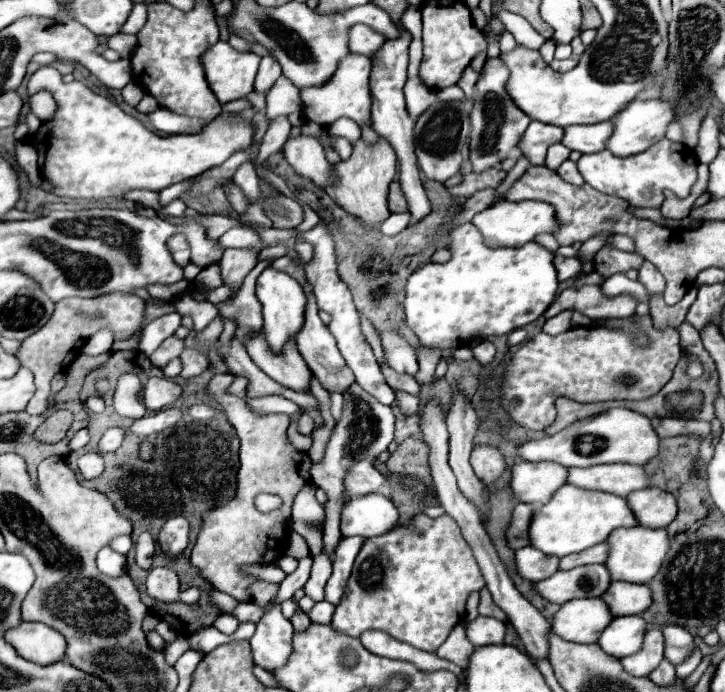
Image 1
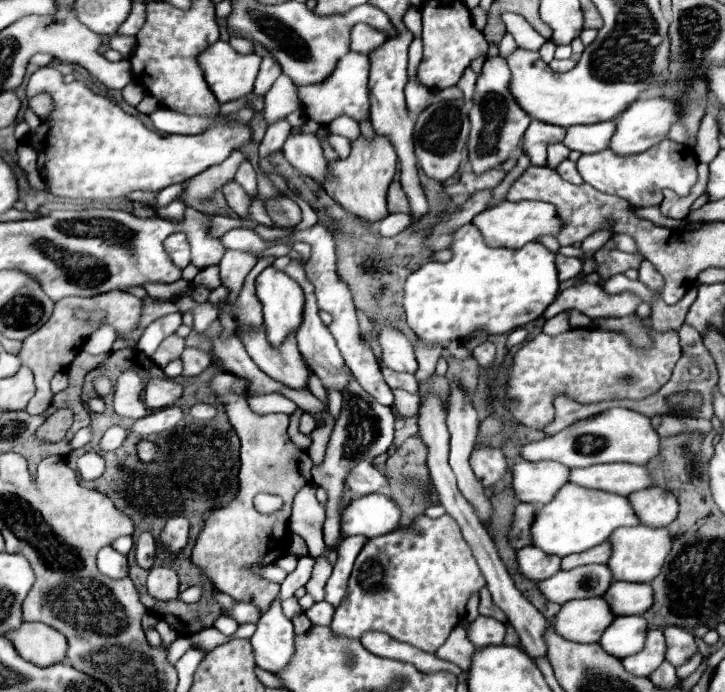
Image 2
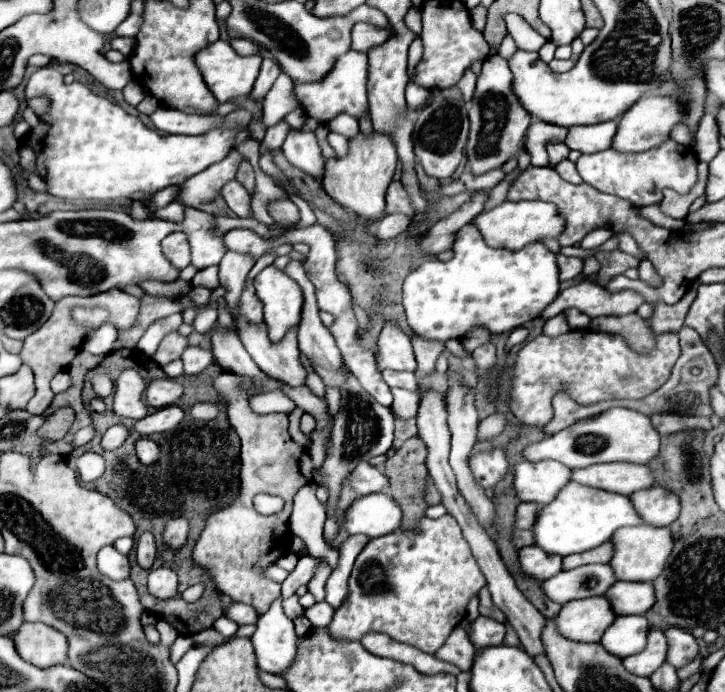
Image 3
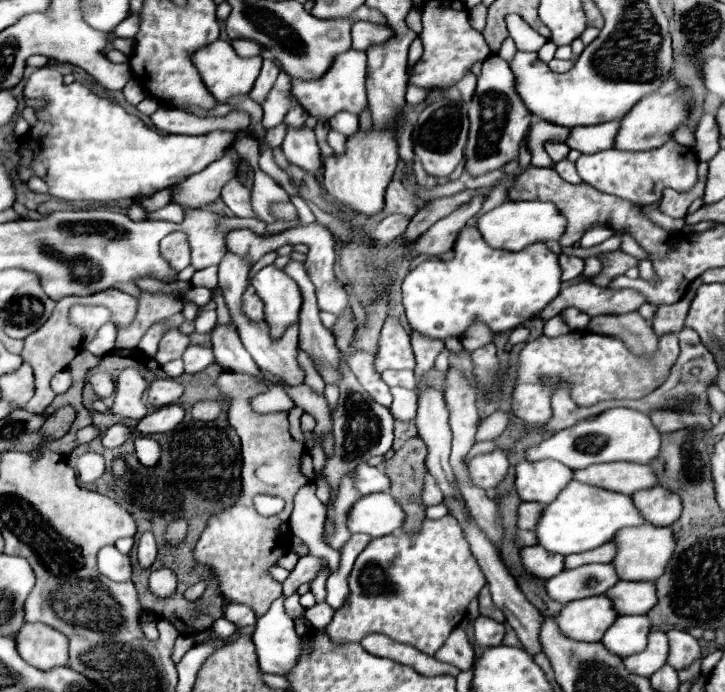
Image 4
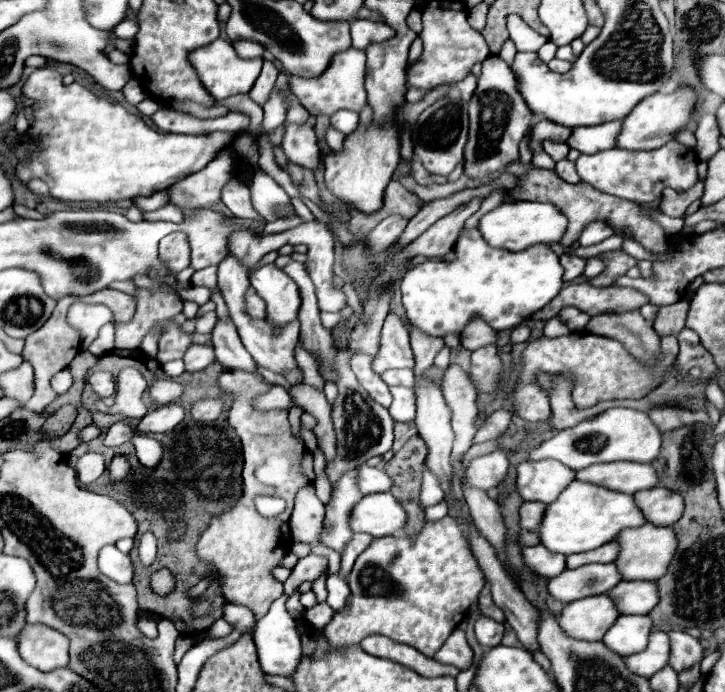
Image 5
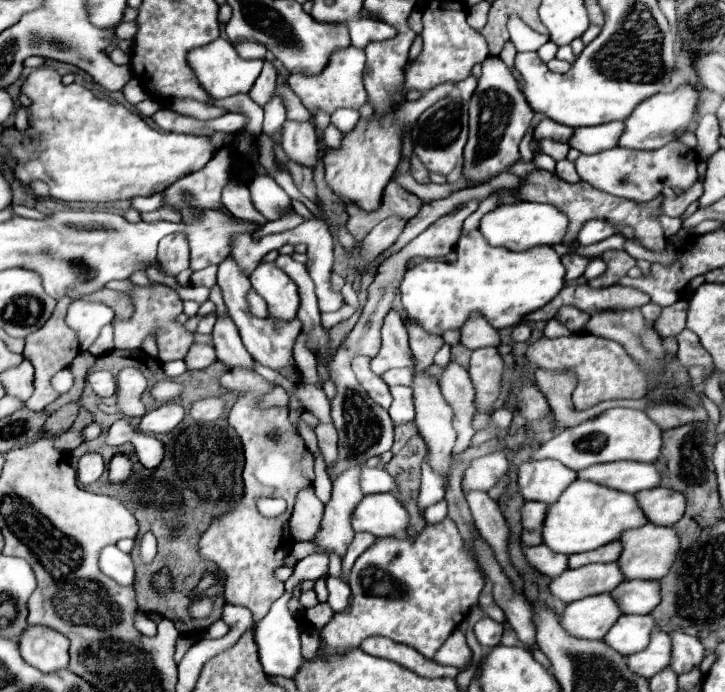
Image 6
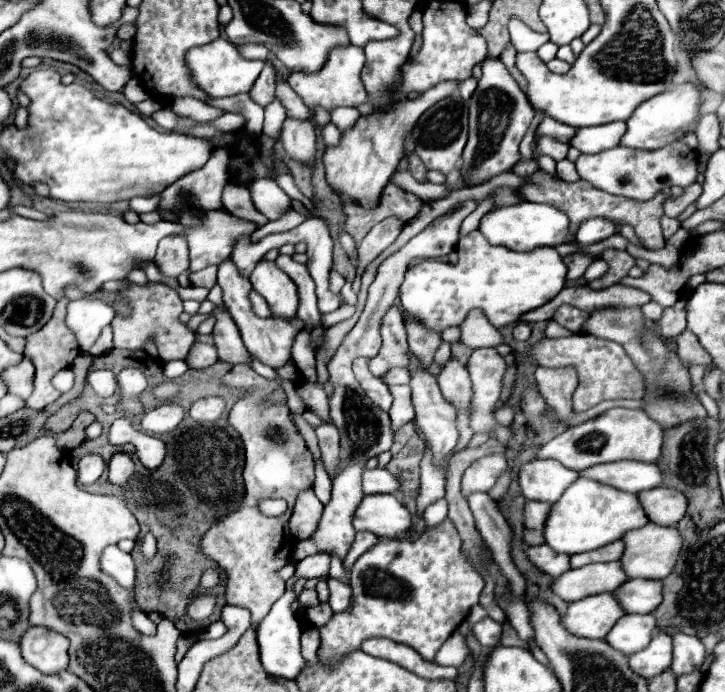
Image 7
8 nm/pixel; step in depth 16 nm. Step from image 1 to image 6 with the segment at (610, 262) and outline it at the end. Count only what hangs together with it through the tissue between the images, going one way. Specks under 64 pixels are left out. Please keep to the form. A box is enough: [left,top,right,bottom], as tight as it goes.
[588,250,636,288]

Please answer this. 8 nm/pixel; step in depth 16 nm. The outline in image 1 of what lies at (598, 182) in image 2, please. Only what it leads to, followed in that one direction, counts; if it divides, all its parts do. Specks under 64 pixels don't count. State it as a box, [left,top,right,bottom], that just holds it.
[578,140,696,208]

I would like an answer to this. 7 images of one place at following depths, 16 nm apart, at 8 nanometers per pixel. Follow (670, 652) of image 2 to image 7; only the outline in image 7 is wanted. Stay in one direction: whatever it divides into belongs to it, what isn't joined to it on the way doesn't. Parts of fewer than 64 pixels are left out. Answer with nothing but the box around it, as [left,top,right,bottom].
[672,634,706,676]

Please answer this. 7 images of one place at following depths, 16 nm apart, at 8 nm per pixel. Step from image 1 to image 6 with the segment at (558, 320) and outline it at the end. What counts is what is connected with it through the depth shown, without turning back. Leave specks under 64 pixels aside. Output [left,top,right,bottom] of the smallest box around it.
[544,320,572,338]

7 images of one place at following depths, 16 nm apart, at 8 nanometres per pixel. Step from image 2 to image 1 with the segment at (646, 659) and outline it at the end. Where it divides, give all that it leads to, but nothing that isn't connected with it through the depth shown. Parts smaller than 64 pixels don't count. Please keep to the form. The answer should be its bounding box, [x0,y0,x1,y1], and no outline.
[622,628,664,676]

